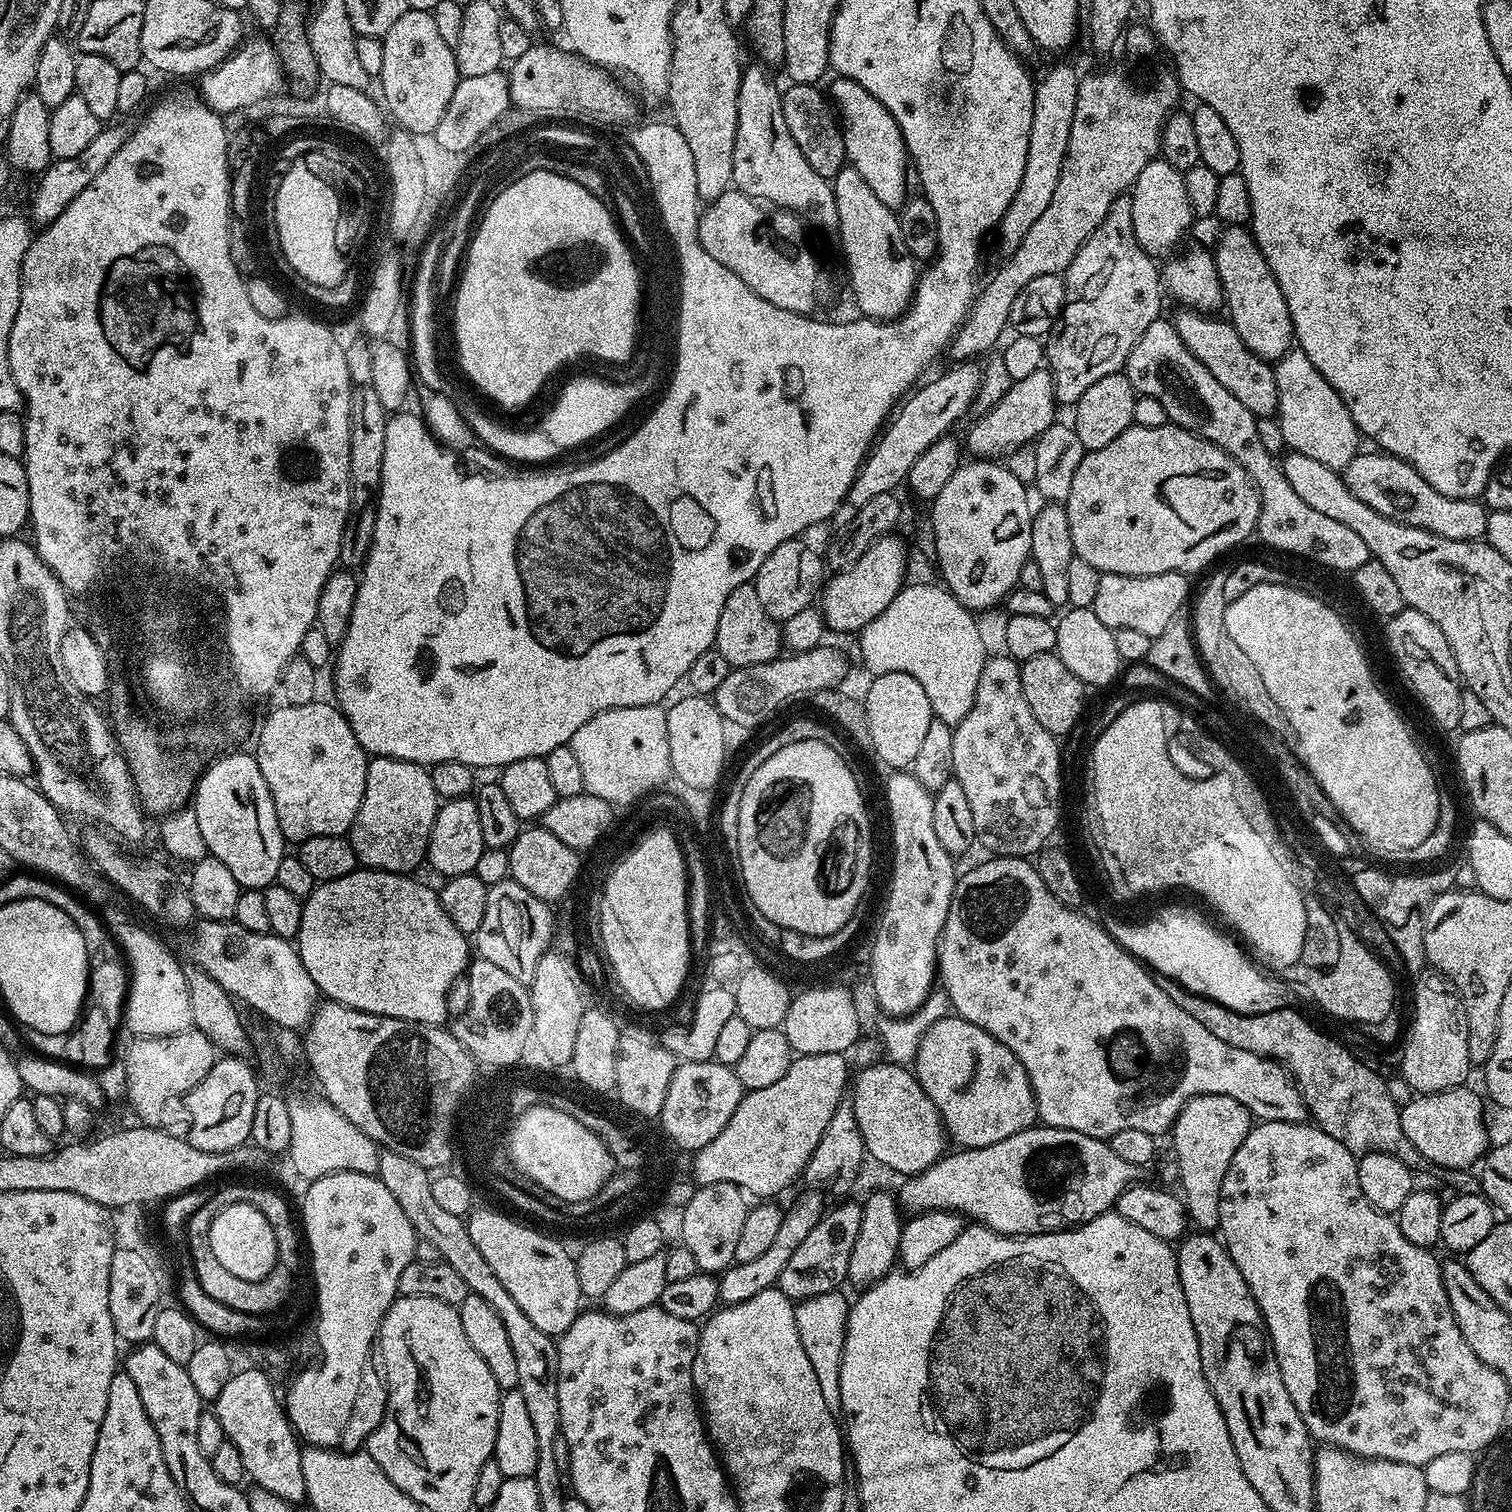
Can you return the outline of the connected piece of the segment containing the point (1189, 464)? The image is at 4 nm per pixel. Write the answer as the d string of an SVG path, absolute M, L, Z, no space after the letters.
M1171 422L1162 426L1133 424L1125 432L1118 434L1118 438L1114 438L1114 442L1102 446L1102 450L1085 451L1084 457L1074 472L1066 507L1070 522L1070 538L1074 542L1074 550L1076 551L1075 556L1086 558L1086 562L1090 562L1090 566L1097 568L1100 573L1109 572L1110 574L1126 574L1127 576L1157 576L1167 572L1193 574L1192 572L1202 571L1215 556L1222 555L1224 551L1235 549L1236 545L1232 543L1232 540L1240 546L1245 543L1248 535L1251 537L1255 533L1260 513L1260 496L1256 493L1256 487L1252 485L1252 480L1246 474L1246 470L1242 470L1242 466L1238 466L1238 462L1234 462L1234 458L1230 458L1230 454L1222 451L1217 444L1211 444L1209 440L1187 432L1184 428L1179 428L1177 424Z

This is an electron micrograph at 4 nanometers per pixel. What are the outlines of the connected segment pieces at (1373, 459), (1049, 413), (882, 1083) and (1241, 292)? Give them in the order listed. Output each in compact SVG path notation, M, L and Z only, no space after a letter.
M1360 450L1352 461L1342 469L1342 477L1350 494L1360 498L1378 514L1406 526L1433 532L1436 536L1451 540L1479 540L1484 536L1489 509L1479 499L1463 500L1438 494L1412 464L1389 456L1383 450Z
M1045 367L1039 368L1031 373L1029 377L1013 381L1011 387L1008 388L1006 394L999 399L994 407L987 409L980 414L980 418L973 424L968 432L968 438L964 440L967 451L968 448L972 452L972 456L976 458L996 458L998 454L1007 455L1019 448L1023 448L1033 443L1050 425L1056 422L1058 405L1056 402L1056 391L1052 384L1052 373Z
M891 1062L871 1063L859 1070L860 1077L857 1080L855 1077L850 1088L850 1103L854 1110L854 1118L858 1118L858 1130L862 1134L865 1153L888 1168L889 1173L901 1172L901 1177L904 1178L914 1176L934 1162L938 1162L946 1152L944 1119L940 1117L940 1111L934 1106L926 1090L922 1090L920 1081L915 1075L905 1065Z
M1228 226L1223 231L1214 247L1214 257L1223 303L1228 308L1227 319L1253 354L1267 362L1277 362L1294 348L1292 319L1282 286L1278 286L1278 278L1274 278L1266 258L1262 258L1262 250L1247 227Z

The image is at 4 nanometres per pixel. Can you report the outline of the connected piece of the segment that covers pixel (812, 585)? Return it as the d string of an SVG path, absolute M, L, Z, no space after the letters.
M803 539L787 540L762 562L754 581L754 587L758 594L758 602L762 602L762 610L771 620L783 622L793 614L813 607L814 601L821 595L822 585L826 580L826 564L820 556L808 544L803 544Z

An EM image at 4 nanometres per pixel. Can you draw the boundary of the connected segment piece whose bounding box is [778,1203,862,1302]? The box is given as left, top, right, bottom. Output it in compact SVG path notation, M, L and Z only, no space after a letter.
M840 1204L837 1208L829 1207L824 1217L806 1234L802 1246L794 1250L790 1262L786 1262L786 1270L780 1275L779 1289L785 1292L793 1302L806 1298L814 1298L818 1294L837 1291L848 1278L850 1270L850 1253L854 1250L854 1242L858 1238L858 1230L862 1226L862 1207L856 1204Z

